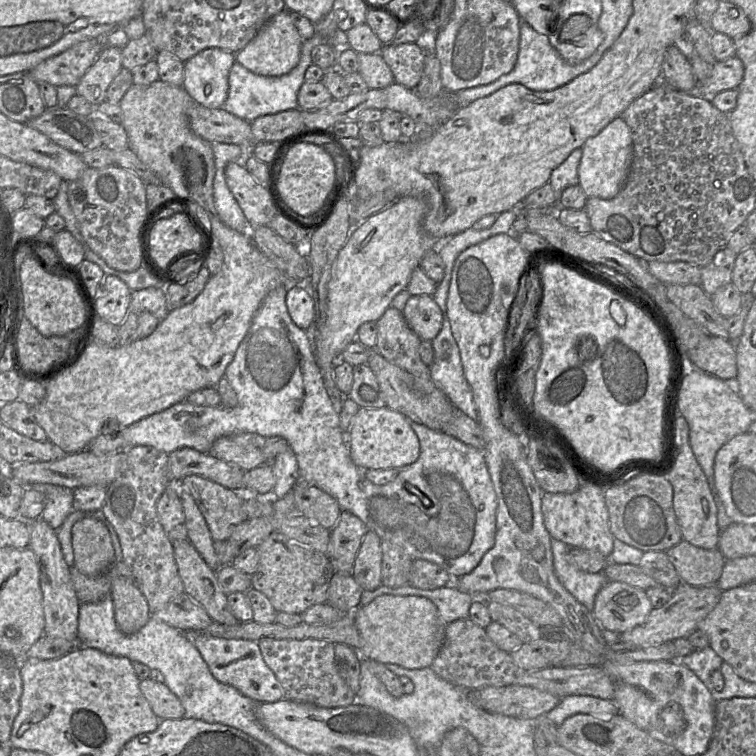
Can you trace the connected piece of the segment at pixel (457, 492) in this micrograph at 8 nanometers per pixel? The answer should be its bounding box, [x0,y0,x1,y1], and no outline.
[121,285,497,578]

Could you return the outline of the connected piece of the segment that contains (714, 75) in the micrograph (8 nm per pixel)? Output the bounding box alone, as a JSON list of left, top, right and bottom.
[684,55,743,101]

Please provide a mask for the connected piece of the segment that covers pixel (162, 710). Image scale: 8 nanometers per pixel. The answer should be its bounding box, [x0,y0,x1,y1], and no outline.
[139,679,185,720]

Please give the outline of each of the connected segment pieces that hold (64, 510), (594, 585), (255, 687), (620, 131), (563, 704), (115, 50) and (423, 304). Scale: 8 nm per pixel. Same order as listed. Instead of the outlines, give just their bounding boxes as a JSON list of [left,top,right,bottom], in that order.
[[25,483,73,529],[551,537,608,611],[189,634,284,703],[578,116,633,198],[542,695,619,726],[76,47,122,107],[402,295,443,341]]

